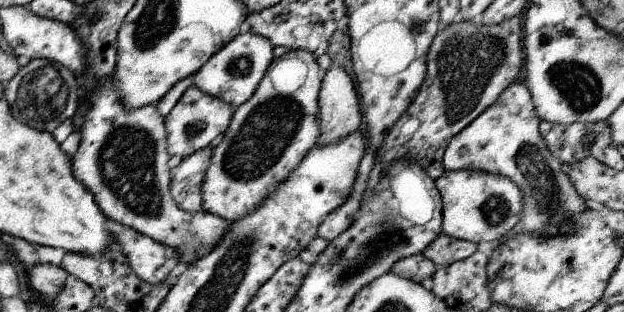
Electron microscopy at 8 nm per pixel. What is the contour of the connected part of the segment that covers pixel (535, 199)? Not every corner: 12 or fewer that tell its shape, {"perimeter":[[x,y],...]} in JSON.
{"perimeter":[[508,85],[448,143],[446,171],[522,189],[516,233],[568,235],[590,205]]}

